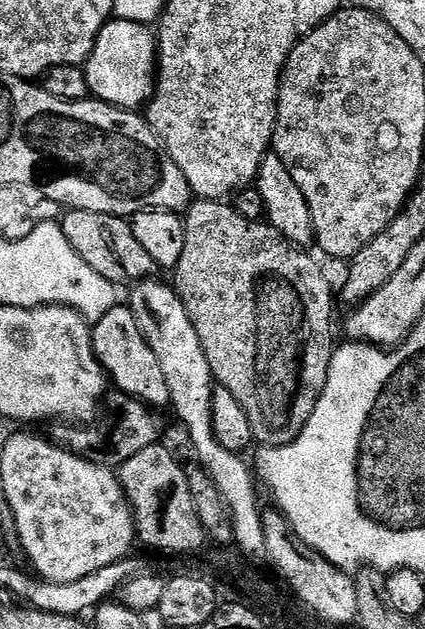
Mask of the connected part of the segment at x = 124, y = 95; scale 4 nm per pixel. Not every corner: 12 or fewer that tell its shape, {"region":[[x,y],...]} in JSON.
{"region":[[107,21],[85,65],[87,91],[139,110],[157,75],[146,24]]}

